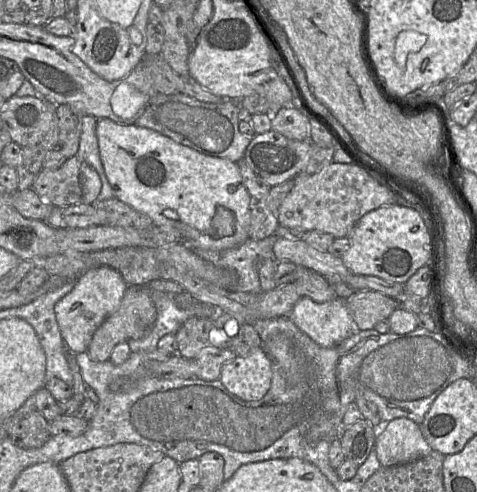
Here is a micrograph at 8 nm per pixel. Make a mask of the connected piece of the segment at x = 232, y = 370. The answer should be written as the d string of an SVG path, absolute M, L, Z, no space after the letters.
M263 347L246 356L237 356L223 365L219 380L225 388L244 401L261 399L272 380L272 361Z

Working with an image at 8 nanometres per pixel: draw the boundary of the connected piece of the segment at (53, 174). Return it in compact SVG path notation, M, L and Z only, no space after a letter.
M73 156L57 169L42 168L33 182L32 189L54 207L81 203L81 164L82 161Z

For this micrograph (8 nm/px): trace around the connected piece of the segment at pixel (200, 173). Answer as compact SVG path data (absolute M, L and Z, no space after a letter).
M108 118L98 119L96 136L100 159L114 197L147 215L154 225L174 230L181 242L191 248L223 251L249 239L252 197L242 182L237 162L201 154L155 130L119 124Z

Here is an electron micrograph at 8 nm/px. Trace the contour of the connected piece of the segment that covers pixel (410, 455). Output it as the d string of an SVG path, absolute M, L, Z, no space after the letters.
M395 418L376 436L374 450L382 467L407 463L430 454L433 450L427 443L420 425L408 418Z

